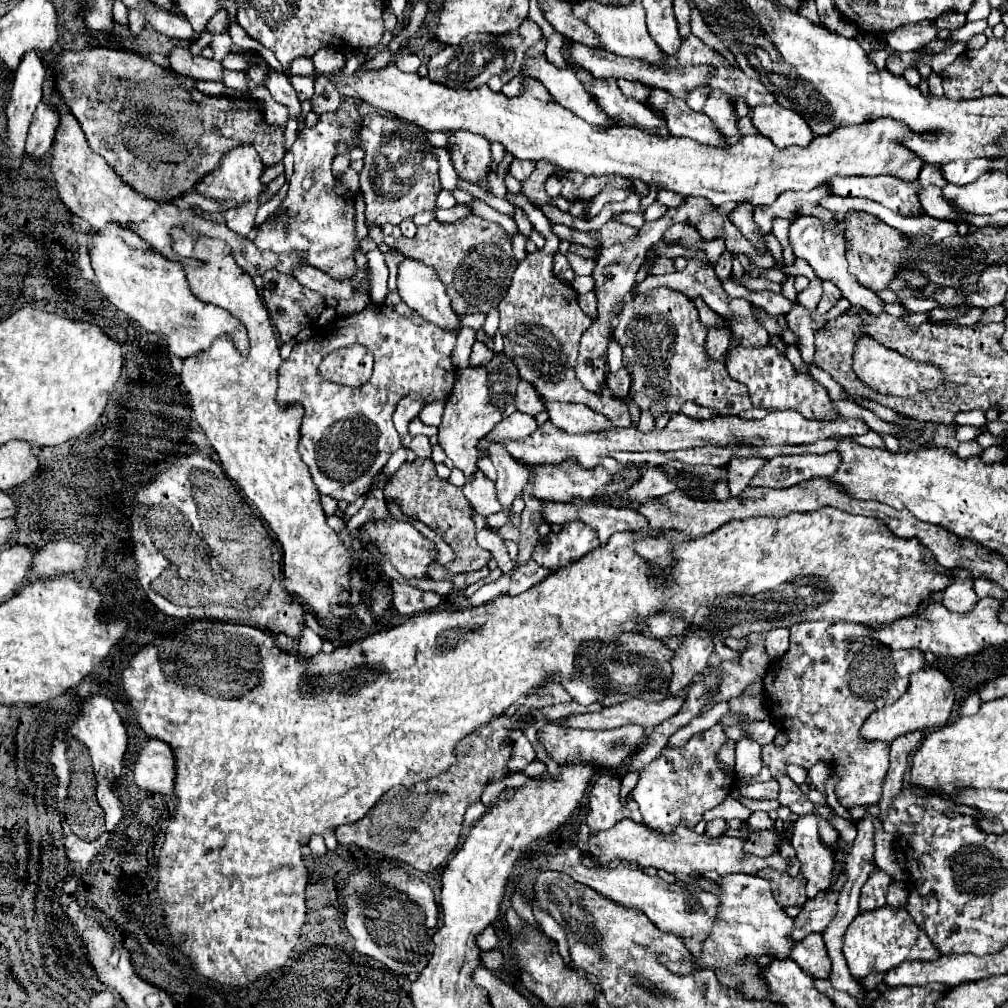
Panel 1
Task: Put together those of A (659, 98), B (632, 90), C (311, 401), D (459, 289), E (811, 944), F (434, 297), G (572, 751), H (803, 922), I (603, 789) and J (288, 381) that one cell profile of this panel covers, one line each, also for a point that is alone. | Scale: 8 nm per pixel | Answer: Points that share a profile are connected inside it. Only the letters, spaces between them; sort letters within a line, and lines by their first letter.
A
B
C J
D
E
F
G
H
I

